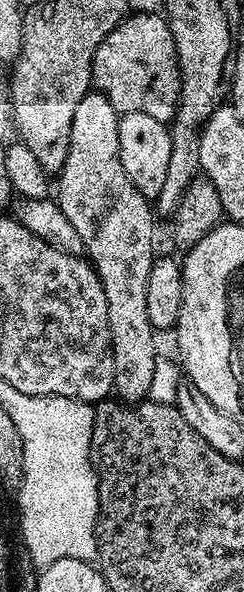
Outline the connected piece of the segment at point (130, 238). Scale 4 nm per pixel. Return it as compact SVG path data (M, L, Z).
M91 89L85 94L83 101L79 101L79 105L75 109L75 118L71 121L71 137L67 149L67 161L63 161L61 170L55 179L55 201L60 205L63 217L67 217L67 221L71 221L71 225L75 225L75 233L79 233L79 237L83 237L85 255L88 262L93 264L93 270L97 272L99 281L103 285L103 293L107 293L107 317L111 329L113 364L115 365L113 391L116 398L126 405L142 402L148 396L151 377L154 376L155 363L159 356L157 343L153 340L155 328L153 328L151 321L147 317L147 277L151 275L151 265L155 258L155 252L153 252L153 219L155 220L155 211L147 196L139 193L139 189L135 189L135 185L131 185L131 177L127 177L127 173L123 169L123 161L119 161L119 112L111 105L111 101L107 101L107 97L102 91Z

